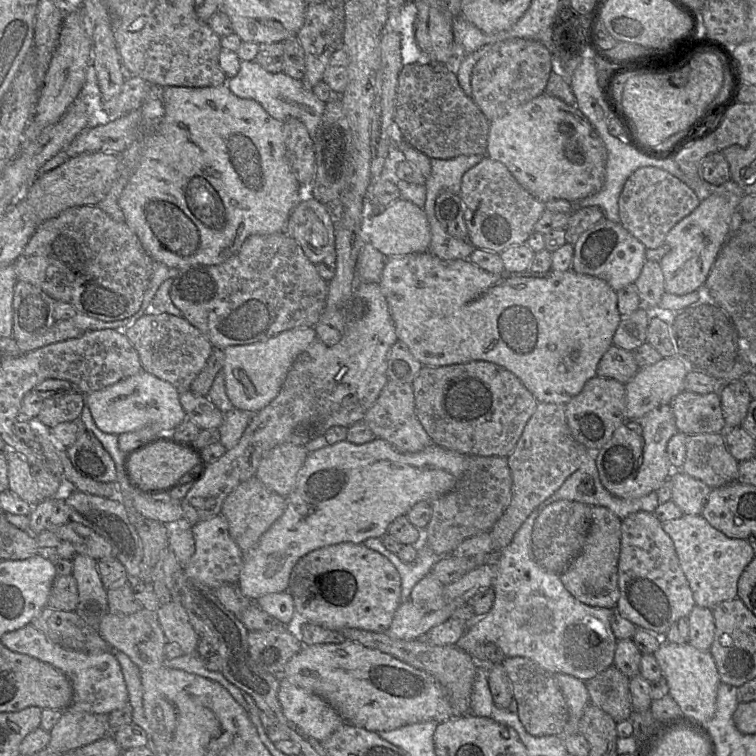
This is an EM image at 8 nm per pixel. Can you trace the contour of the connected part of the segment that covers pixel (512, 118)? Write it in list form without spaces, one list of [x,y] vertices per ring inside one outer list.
[[[546,93],[489,123],[486,156],[502,162],[518,183],[543,203],[554,199],[577,202],[598,193],[605,181],[607,149],[596,129],[576,106]]]

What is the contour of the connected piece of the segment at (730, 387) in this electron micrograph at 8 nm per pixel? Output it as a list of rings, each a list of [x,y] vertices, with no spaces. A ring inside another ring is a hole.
[[[741,380],[726,382],[719,395],[726,428],[741,426],[752,400],[746,385]]]

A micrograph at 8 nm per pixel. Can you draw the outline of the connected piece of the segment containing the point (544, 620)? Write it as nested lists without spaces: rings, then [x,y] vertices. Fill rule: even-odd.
[[[589,453],[580,468],[570,475],[555,493],[532,511],[515,533],[511,543],[498,552],[497,557],[493,561],[496,567],[495,578],[492,583],[492,588],[495,592],[494,604],[486,615],[477,617],[469,624],[463,636],[456,643],[459,648],[470,653],[476,646],[495,643],[501,648],[505,657],[526,657],[538,663],[551,674],[564,673],[582,681],[595,677],[614,664],[614,653],[617,643],[617,639],[611,629],[611,616],[614,609],[592,607],[577,600],[563,585],[561,573],[555,573],[540,566],[534,559],[532,551],[532,531],[536,519],[549,504],[558,500],[577,501],[590,506],[606,507],[621,520],[638,511],[654,513],[660,505],[657,491],[653,491],[640,498],[624,499],[612,495],[602,485],[600,479],[596,479],[598,486],[593,486],[590,483],[592,470],[593,472],[598,472],[595,453]],[[582,483],[586,483],[591,493],[584,492],[585,494],[583,494],[579,491],[579,486]]]

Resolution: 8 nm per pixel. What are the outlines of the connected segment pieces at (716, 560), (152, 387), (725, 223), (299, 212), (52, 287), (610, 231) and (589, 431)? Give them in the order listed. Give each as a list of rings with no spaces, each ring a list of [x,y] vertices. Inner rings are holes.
[[[683,515],[682,517],[663,522],[664,531],[672,539],[680,566],[689,582],[695,605],[713,609],[719,603],[737,597],[738,580],[744,568],[754,558],[755,553],[747,539],[731,538],[712,527],[702,515]]]
[[[143,370],[101,390],[84,394],[84,402],[96,426],[109,434],[120,435],[149,424],[158,424],[161,426],[161,434],[169,434],[186,418],[177,389]]]
[[[732,192],[712,194],[700,201],[689,215],[669,230],[664,240],[669,251],[660,261],[666,293],[685,295],[697,290],[703,291],[720,250],[729,238],[730,221],[733,213],[739,210],[740,199]]]
[[[310,195],[303,196],[291,212],[285,232],[299,243],[304,254],[313,264],[321,262],[336,264],[335,224],[327,205]]]
[[[75,206],[42,222],[13,262],[17,280],[32,284],[55,301],[71,304],[83,315],[113,322],[133,316],[149,285],[153,260],[125,222],[117,222],[96,206]]]
[[[602,218],[583,232],[574,244],[574,257],[571,269],[578,274],[590,275],[606,281],[616,292],[635,283],[646,260],[646,247],[621,223]]]
[[[597,375],[587,381],[582,391],[565,405],[565,415],[573,437],[590,452],[596,452],[626,420],[626,385]]]

